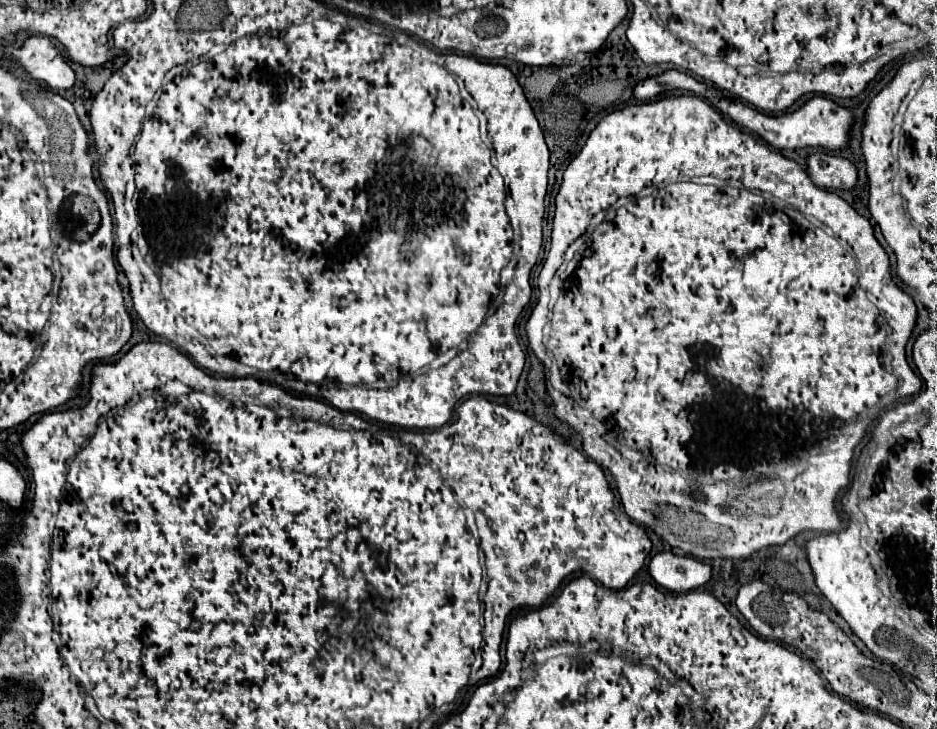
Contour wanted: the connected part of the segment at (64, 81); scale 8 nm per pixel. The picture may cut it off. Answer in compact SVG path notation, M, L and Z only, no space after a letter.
M29 37L21 49L11 49L11 55L29 77L45 81L53 89L71 89L75 85L75 71L63 51L47 37Z

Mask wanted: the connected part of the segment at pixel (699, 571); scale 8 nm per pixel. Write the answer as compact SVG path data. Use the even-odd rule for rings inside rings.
M663 551L651 559L649 573L657 585L675 593L687 593L711 579L711 565L689 555L679 557Z

